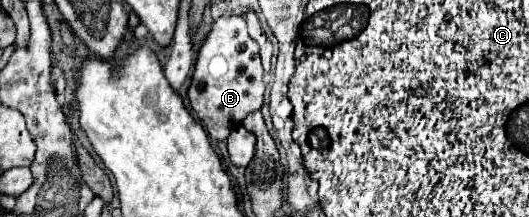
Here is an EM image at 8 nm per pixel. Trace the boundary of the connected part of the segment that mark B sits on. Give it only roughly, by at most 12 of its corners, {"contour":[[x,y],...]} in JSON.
{"contour":[[216,18],[188,88],[208,136],[262,108],[260,46]]}

